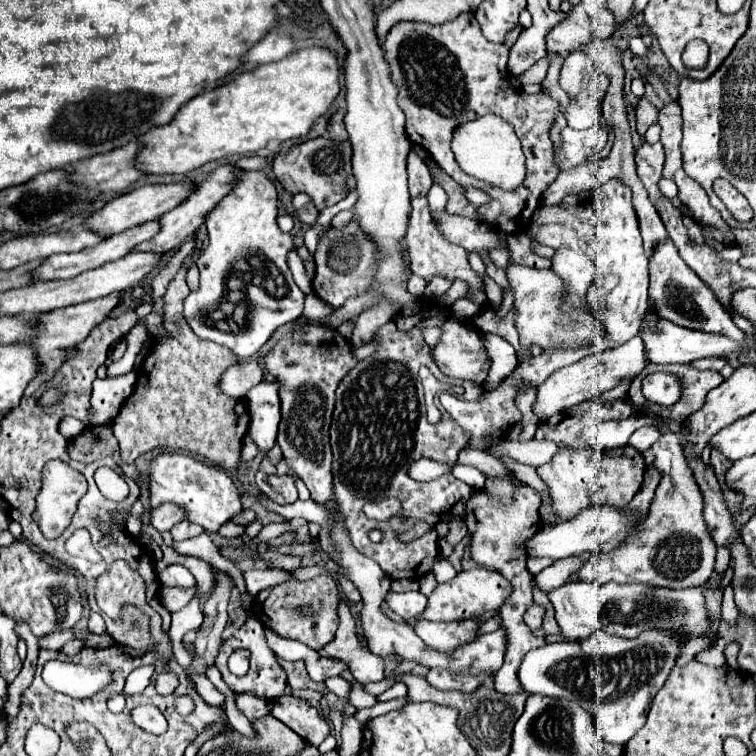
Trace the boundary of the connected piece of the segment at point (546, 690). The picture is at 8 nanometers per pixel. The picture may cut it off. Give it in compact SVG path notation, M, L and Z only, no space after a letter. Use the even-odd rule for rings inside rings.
M599 630L583 642L555 642L531 650L519 668L519 680L525 692L577 700L593 714L597 734L605 742L623 746L643 728L651 698L663 688L683 646L677 636L665 630L647 630L635 640Z

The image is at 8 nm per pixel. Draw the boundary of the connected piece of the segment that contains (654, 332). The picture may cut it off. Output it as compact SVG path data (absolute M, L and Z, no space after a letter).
M659 320L655 326L643 326L641 328L641 338L645 344L645 354L647 360L653 364L691 364L693 360L699 358L707 358L707 356L727 356L731 352L743 352L745 348L755 350L753 340L747 336L743 342L733 342L727 336L721 334L707 334L701 330L687 330L681 326L675 326L673 322L667 320Z

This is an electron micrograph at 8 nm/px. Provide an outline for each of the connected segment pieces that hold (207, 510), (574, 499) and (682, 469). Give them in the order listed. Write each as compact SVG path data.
M161 452L149 464L149 504L159 506L163 502L175 502L185 508L187 520L201 524L207 532L217 532L231 516L243 510L239 488L231 480L229 474L199 462L185 454L169 454Z
M631 446L615 448L615 450L595 450L595 448L579 448L579 450L559 450L551 462L537 468L541 480L549 486L549 494L553 498L555 514L563 520L575 518L583 508L593 504L611 504L611 506L627 506L635 492L639 490L645 474L645 464L641 452Z
M657 424L661 428L661 438L651 446L655 452L653 466L661 470L663 480L655 492L651 504L665 504L665 506L651 506L649 516L639 526L635 534L631 534L623 546L613 552L599 552L591 554L589 560L579 570L579 580L585 582L643 582L649 586L663 586L663 588L691 588L705 584L715 566L717 546L707 530L703 518L703 496L695 482L693 470L683 458L679 436L673 434L665 424Z

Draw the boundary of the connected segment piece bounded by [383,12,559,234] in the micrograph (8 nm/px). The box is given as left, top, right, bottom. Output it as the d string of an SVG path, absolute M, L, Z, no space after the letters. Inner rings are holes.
M473 12L461 14L447 26L433 26L423 22L399 22L385 38L385 58L391 64L393 82L399 86L399 106L405 114L405 130L413 144L423 146L429 156L461 186L473 184L491 196L487 206L479 212L483 220L499 230L511 234L515 230L523 232L525 224L531 224L531 216L541 206L543 192L557 178L559 170L553 162L553 142L549 140L549 130L555 122L557 102L541 94L525 94L519 88L507 84L507 56L505 44L493 44L481 34L481 26ZM493 112L513 124L523 154L527 158L527 176L523 184L515 190L499 190L491 184L469 178L453 158L451 138L453 130L481 114Z

